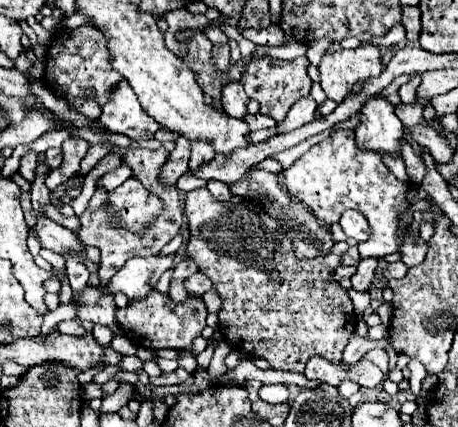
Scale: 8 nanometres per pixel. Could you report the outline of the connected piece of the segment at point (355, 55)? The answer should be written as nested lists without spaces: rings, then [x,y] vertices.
[[[363,43],[357,49],[327,51],[317,69],[325,95],[341,103],[353,83],[377,77],[383,67],[379,49],[371,43]]]

